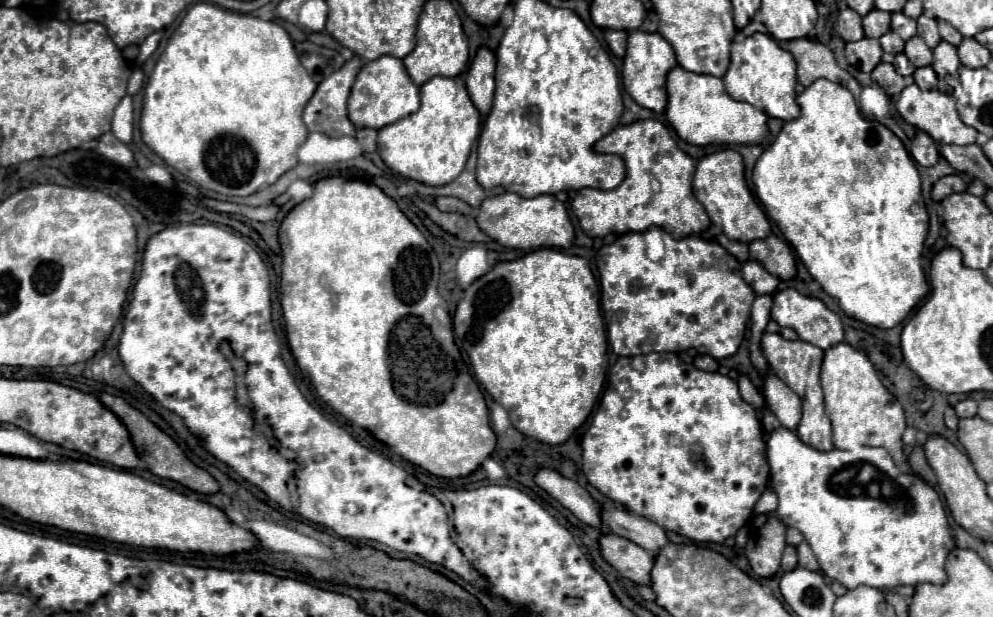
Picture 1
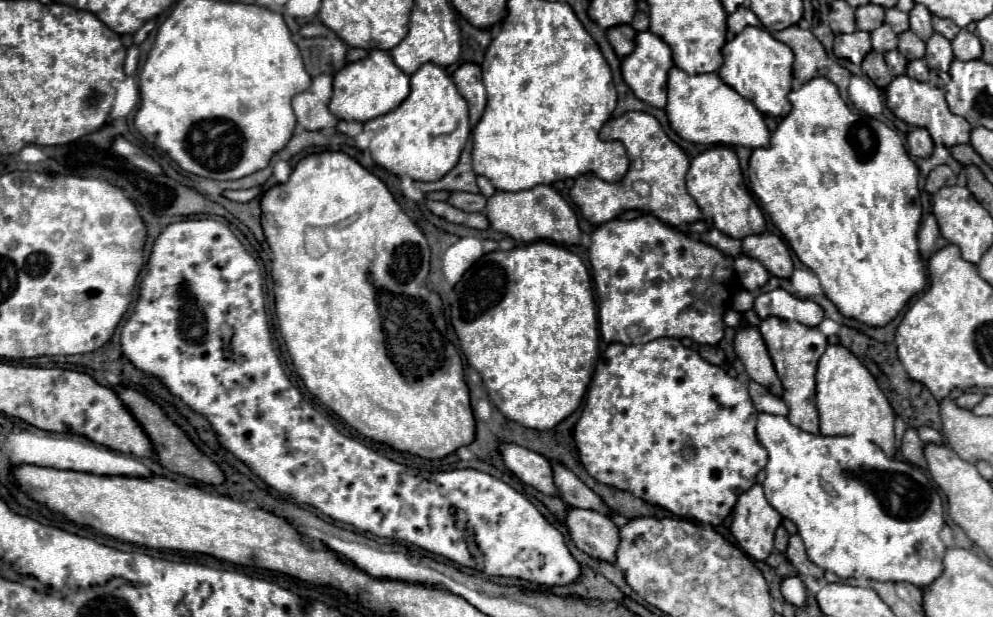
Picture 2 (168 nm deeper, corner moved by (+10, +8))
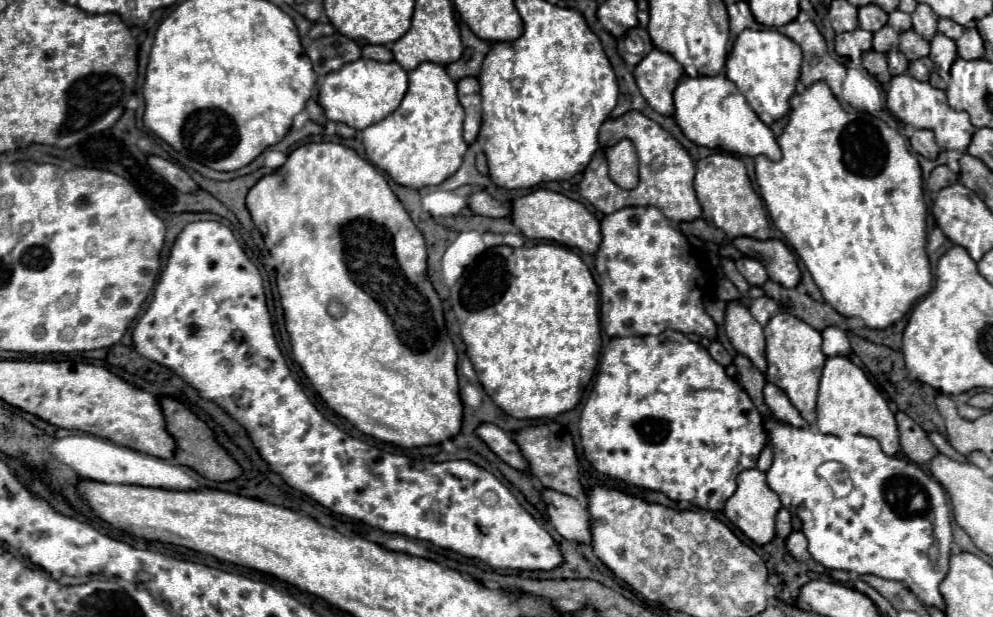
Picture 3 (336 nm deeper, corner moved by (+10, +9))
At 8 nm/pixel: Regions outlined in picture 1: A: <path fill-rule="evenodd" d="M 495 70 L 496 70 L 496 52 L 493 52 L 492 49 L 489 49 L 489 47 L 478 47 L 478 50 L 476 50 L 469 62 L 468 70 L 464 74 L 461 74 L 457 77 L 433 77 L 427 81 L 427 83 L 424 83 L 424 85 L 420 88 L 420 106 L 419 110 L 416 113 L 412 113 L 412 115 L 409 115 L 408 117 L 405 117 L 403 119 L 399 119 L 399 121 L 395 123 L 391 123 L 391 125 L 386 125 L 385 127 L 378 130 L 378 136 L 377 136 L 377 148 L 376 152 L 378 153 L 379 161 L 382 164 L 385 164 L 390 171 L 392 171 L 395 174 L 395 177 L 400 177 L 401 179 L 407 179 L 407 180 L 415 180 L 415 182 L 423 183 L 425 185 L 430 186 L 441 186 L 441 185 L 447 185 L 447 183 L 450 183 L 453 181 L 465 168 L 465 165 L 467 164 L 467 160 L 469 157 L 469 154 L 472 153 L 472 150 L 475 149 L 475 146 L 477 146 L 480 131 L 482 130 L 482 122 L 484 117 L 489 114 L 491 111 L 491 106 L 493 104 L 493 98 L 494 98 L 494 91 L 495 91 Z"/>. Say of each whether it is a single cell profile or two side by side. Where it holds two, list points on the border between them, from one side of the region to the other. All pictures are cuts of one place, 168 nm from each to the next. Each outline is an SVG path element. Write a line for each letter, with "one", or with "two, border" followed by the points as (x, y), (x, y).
A: two, border (465, 73), (464, 82), (468, 96), (483, 118)

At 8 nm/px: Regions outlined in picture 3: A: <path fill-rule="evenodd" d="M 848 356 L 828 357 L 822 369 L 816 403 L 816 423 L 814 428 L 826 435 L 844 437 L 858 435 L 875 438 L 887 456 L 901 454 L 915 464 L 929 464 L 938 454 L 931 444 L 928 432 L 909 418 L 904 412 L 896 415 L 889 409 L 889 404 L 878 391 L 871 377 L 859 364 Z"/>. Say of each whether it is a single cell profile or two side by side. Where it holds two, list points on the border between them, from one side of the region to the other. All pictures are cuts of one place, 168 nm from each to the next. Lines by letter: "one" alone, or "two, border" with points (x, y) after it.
A: two, border (896, 415), (895, 422), (901, 453)

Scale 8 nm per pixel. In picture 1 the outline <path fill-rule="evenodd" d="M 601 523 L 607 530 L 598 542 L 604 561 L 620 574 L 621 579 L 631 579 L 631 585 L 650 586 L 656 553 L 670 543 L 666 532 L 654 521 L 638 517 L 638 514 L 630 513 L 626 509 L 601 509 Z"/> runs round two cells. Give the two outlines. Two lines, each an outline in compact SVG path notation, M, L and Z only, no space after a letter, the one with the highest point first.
M601 509L601 523L607 532L624 537L643 547L648 553L659 553L663 546L670 543L666 532L654 521L638 517L638 514L630 513L626 509Z
M610 532L604 533L598 543L604 561L620 574L621 579L631 579L631 585L651 585L656 554L648 553L643 547Z

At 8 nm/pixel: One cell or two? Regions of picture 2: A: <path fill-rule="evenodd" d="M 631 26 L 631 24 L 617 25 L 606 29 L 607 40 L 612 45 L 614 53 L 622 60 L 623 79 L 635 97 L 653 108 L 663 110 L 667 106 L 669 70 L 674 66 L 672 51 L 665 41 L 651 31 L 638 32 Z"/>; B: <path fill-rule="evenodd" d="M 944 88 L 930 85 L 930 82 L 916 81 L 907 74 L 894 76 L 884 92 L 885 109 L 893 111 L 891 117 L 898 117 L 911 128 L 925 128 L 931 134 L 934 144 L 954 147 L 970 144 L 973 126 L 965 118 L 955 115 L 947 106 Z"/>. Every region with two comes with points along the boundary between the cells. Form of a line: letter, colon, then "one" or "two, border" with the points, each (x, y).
A: two, border (638, 32), (635, 36), (634, 48), (621, 59)
B: one

